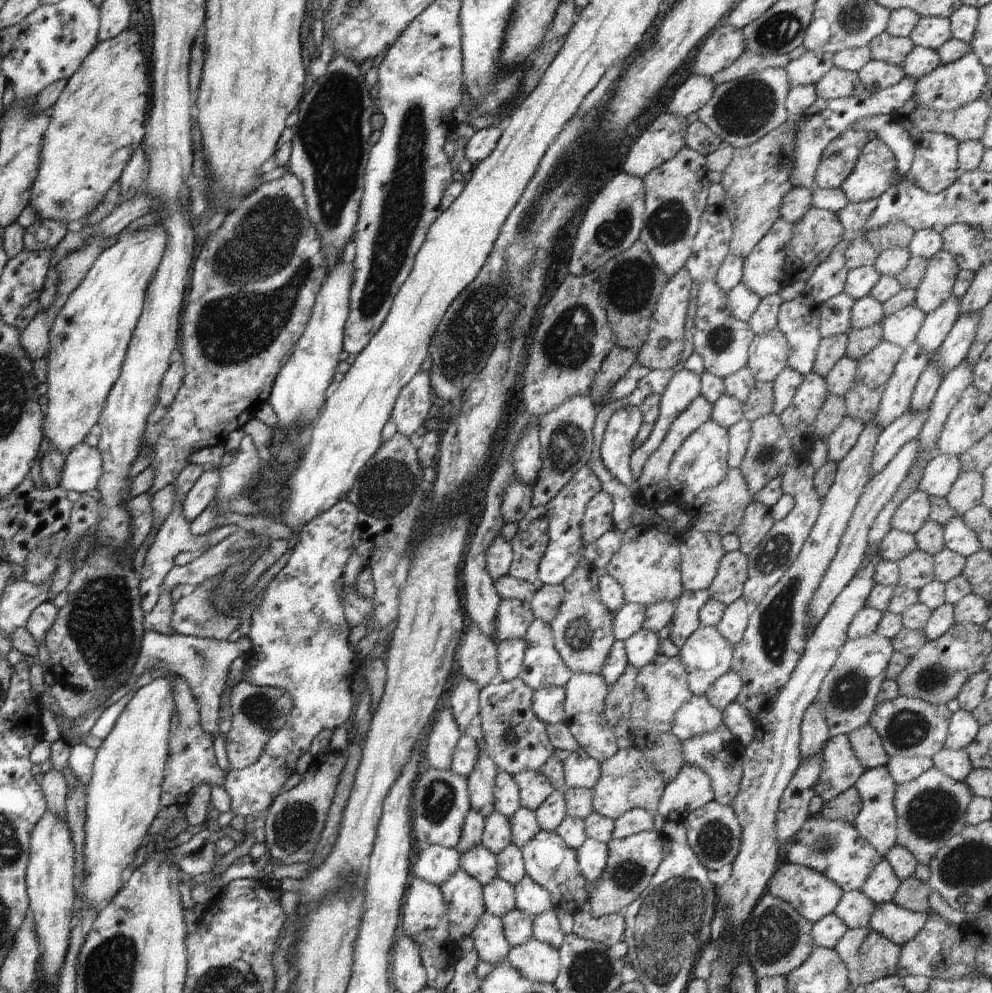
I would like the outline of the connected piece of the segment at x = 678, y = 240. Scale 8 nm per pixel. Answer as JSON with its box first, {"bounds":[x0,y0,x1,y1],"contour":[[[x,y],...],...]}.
{"bounds":[639,146,711,280],"contour":[[[686,146],[643,179],[645,206],[639,240],[644,242],[656,268],[667,280],[675,276],[692,255],[700,216],[704,208],[708,207],[706,198],[711,186],[708,172],[706,157]]]}

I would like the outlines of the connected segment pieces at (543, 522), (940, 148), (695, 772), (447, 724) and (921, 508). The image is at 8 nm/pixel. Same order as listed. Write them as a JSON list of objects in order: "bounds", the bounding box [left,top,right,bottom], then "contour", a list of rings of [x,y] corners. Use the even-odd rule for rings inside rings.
[{"bounds":[508,507,548,585],"contour":[[[531,507],[519,521],[518,532],[512,538],[513,560],[508,575],[520,582],[540,585],[539,563],[548,542],[546,508]]]},{"bounds":[904,132,960,194],"contour":[[[920,132],[912,140],[914,160],[904,178],[928,194],[937,194],[954,184],[960,177],[959,143],[952,136],[936,132]]]},{"bounds":[657,764,715,824],"contour":[[[685,764],[678,776],[674,778],[674,781],[665,787],[657,814],[664,816],[666,821],[680,824],[686,820],[686,816],[689,813],[694,812],[698,808],[702,808],[702,806],[712,801],[715,801],[715,797],[711,788],[711,779],[700,768],[696,768],[692,764]]]},{"bounds":[424,707,462,770],"contour":[[[445,707],[440,714],[436,714],[432,722],[432,732],[428,734],[424,765],[437,770],[451,770],[452,752],[460,739],[462,730],[456,724],[450,707]]]},{"bounds":[892,491,930,535],"contour":[[[923,491],[910,494],[900,504],[892,518],[893,529],[915,535],[917,531],[929,521],[930,502],[929,496]]]}]

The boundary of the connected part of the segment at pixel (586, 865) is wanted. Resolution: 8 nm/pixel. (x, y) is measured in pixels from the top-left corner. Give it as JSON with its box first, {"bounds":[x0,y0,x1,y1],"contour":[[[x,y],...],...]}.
{"bounds":[577,838,608,895],"contour":[[[590,838],[577,849],[578,865],[582,876],[588,880],[588,895],[592,892],[596,880],[602,876],[608,861],[608,846]]]}

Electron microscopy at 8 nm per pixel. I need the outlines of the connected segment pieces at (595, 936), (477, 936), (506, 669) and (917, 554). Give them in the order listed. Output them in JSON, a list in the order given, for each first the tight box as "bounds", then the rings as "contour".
[{"bounds":[572,911,625,947],"contour":[[[580,911],[574,914],[572,933],[582,940],[592,940],[596,944],[611,947],[622,941],[625,930],[624,918],[621,913],[613,913],[596,917],[590,911]]]},{"bounds":[471,910,509,964],"contour":[[[484,910],[471,935],[480,960],[496,964],[507,958],[509,945],[504,937],[502,920]]]},{"bounds":[497,638,526,680],"contour":[[[512,638],[497,644],[498,679],[514,680],[522,672],[526,652],[524,638]]]},{"bounds":[897,549,935,591],"contour":[[[915,549],[897,563],[899,585],[920,591],[926,584],[935,581],[933,556]]]}]

